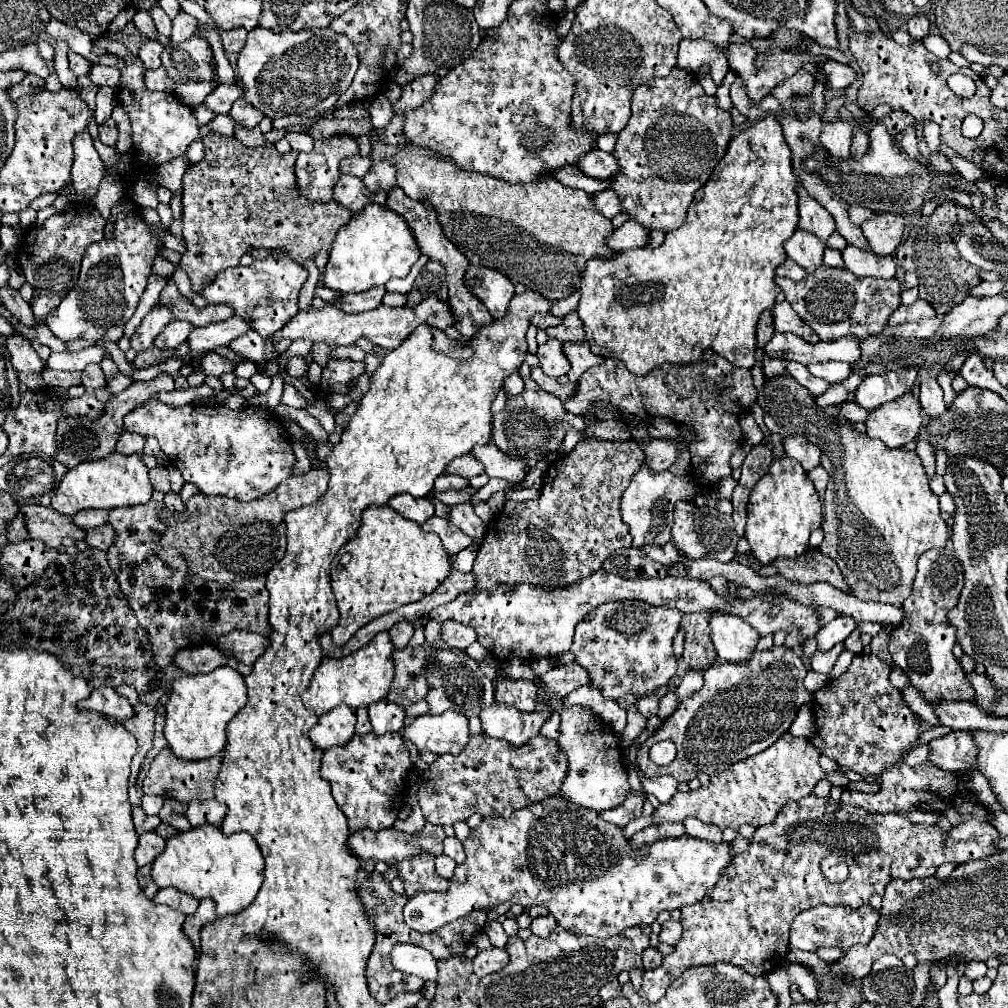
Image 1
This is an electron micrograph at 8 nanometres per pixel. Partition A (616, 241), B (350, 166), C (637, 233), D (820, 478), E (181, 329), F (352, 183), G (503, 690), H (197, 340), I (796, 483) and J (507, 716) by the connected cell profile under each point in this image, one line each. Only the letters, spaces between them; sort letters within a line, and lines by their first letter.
A C
B
D
E
F
G
H
I
J

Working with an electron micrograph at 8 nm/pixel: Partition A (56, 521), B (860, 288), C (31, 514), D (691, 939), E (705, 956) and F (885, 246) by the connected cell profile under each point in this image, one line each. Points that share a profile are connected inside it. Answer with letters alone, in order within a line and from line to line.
A C
B
D E
F

